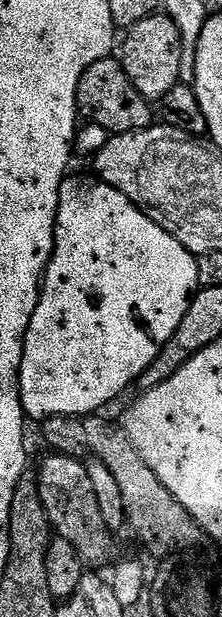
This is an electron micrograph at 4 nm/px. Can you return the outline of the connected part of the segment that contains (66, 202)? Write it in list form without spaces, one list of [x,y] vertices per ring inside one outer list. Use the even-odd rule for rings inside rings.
[[[74,174],[68,175],[59,188],[59,205],[57,206],[57,218],[55,219],[55,249],[51,255],[51,261],[47,264],[47,270],[43,274],[39,290],[37,310],[33,310],[33,318],[29,322],[29,330],[23,339],[23,357],[21,358],[21,370],[19,371],[19,397],[23,403],[23,411],[36,422],[42,422],[48,416],[77,416],[86,418],[92,414],[102,413],[106,404],[111,404],[130,384],[134,385],[139,376],[157,358],[157,354],[173,338],[177,326],[185,318],[185,310],[191,304],[191,298],[199,288],[197,278],[197,257],[189,251],[173,234],[161,230],[153,218],[149,218],[137,205],[129,202],[121,190],[102,182],[90,184]]]

